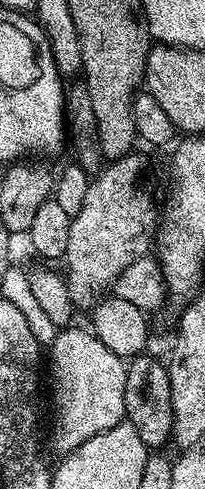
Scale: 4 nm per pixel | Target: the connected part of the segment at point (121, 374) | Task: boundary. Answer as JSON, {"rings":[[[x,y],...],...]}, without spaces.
{"rings":[[[71,324],[59,329],[56,340],[48,347],[48,374],[55,378],[54,406],[58,409],[58,431],[54,434],[54,446],[59,455],[72,453],[80,444],[92,440],[92,436],[100,436],[100,432],[108,432],[116,428],[126,417],[124,404],[124,384],[126,383],[127,363],[116,356],[116,352],[104,348],[93,329],[81,330],[78,324]]]}

